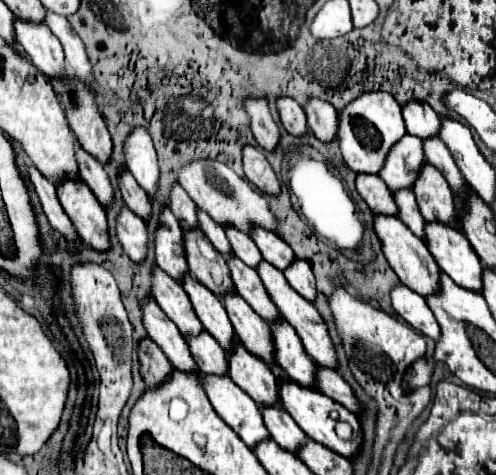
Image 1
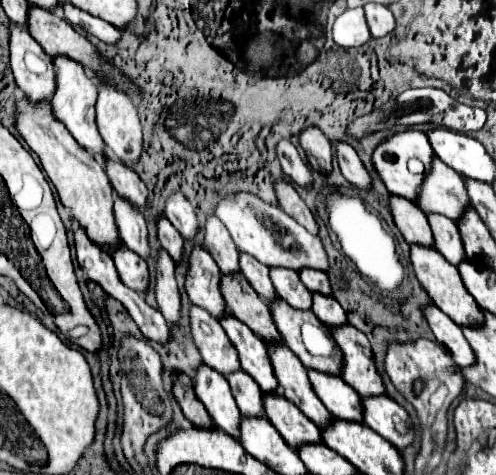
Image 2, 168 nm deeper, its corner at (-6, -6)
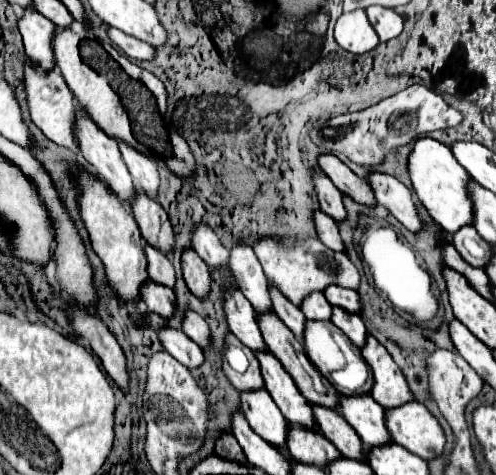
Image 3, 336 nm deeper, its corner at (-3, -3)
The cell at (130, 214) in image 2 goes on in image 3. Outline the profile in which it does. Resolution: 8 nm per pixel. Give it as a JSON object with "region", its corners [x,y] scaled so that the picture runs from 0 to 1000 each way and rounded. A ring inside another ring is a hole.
{"region":[[[292,518],[292,535],[296,535],[296,552],[300,552],[300,581],[308,594],[337,602],[337,606],[353,606],[353,564],[341,552],[341,543],[313,526],[308,518]]]}

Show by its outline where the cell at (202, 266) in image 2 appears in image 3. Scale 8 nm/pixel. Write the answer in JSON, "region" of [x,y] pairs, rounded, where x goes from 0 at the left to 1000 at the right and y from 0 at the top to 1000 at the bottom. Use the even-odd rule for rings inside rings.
{"region":[[[454,615],[454,665],[466,699],[510,741],[542,741],[522,682],[518,657],[486,615]]]}

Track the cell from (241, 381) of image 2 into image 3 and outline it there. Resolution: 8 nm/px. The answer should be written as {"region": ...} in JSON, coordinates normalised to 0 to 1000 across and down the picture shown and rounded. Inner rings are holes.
{"region":[[[486,825],[486,851],[502,897],[546,939],[575,943],[587,893],[575,884],[542,825]]]}

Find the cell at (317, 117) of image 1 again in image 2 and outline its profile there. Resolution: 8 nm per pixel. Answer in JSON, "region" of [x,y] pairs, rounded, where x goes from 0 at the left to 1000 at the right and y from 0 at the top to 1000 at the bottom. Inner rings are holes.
{"region":[[[677,297],[669,301],[669,322],[681,335],[685,360],[690,368],[718,394],[730,398],[746,398],[746,368],[738,360],[738,352],[730,347],[730,339],[722,335],[718,318],[698,301],[698,297]]]}

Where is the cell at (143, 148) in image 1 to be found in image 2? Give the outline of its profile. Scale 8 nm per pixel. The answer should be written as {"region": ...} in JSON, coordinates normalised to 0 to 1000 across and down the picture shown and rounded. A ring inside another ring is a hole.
{"region":[[[363,402],[347,406],[343,415],[335,415],[331,453],[335,453],[339,465],[363,486],[367,499],[391,503],[391,491],[395,491],[395,482],[399,482],[395,448],[391,448],[391,436],[379,427],[379,419],[375,419]]]}

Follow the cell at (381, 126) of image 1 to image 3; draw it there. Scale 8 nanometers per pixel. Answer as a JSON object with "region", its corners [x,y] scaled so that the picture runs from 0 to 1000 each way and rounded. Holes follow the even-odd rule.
{"region":[[[845,291],[825,333],[825,366],[845,425],[901,488],[921,488],[921,480],[954,472],[958,442],[946,408],[946,383],[954,383],[954,375],[946,371],[946,362],[938,362],[938,354],[921,345],[905,307],[873,291]]]}

